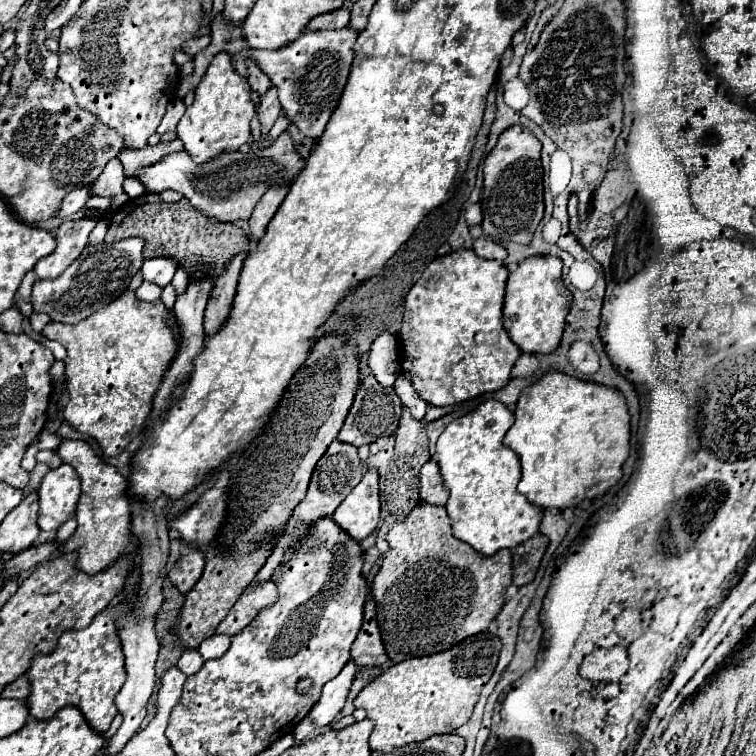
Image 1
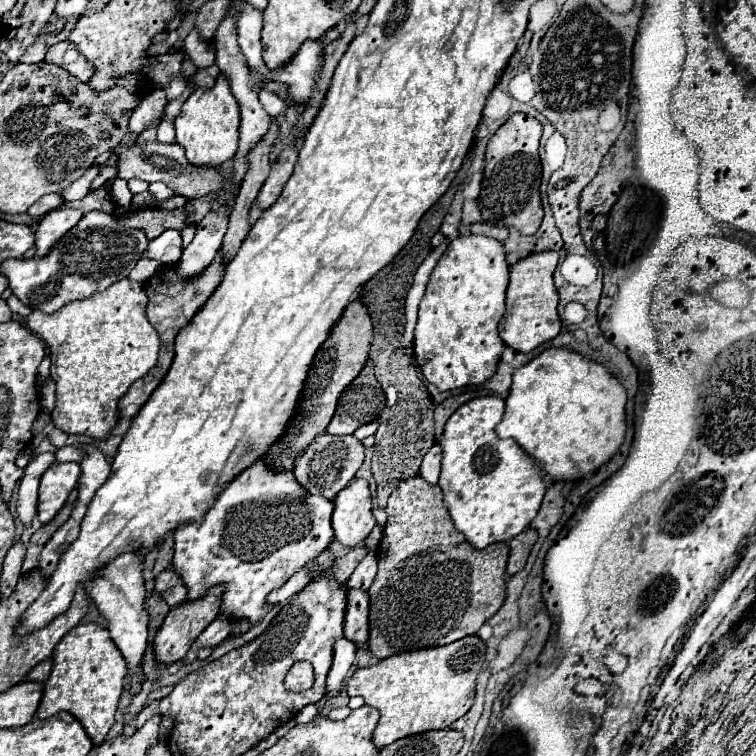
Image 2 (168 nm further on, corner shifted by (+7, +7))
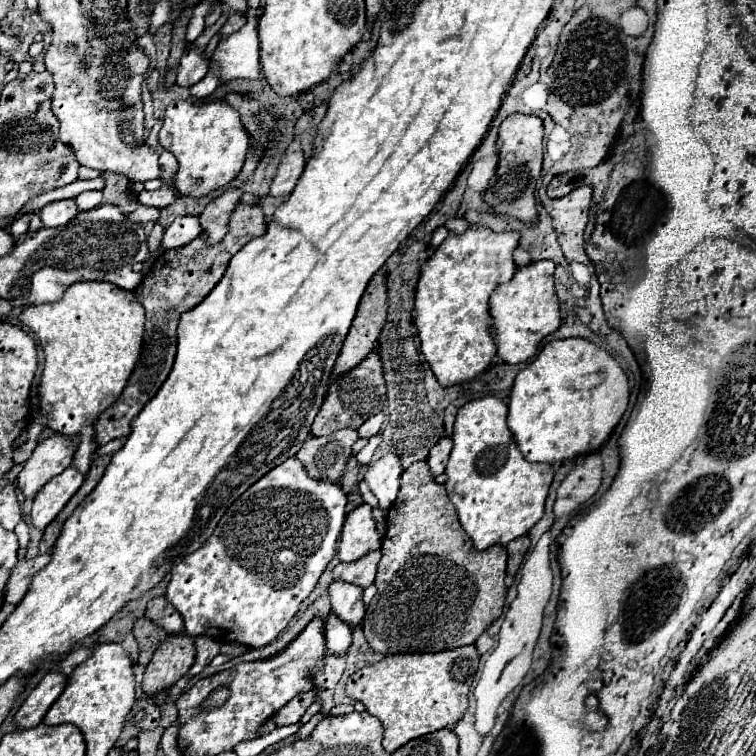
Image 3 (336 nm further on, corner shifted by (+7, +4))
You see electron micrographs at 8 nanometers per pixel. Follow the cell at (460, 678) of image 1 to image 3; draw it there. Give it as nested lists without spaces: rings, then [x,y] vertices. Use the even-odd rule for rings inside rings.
[[[474,645],[436,653],[388,655],[356,671],[346,683],[346,695],[362,701],[368,713],[382,721],[386,729],[384,749],[394,753],[410,739],[444,729],[462,717],[468,707],[468,689],[478,669],[478,657]]]

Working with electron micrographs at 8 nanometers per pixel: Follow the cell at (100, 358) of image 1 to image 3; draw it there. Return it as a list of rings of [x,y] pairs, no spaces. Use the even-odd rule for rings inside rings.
[[[102,281],[76,283],[68,287],[62,299],[30,305],[18,319],[38,337],[44,351],[39,395],[46,419],[43,424],[35,421],[29,425],[26,443],[14,451],[14,465],[28,461],[44,428],[62,435],[78,435],[88,423],[94,423],[120,397],[140,357],[144,337],[144,309],[134,293]]]

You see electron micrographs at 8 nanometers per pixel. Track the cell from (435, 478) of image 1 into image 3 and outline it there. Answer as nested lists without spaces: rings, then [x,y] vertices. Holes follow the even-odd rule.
[[[442,437],[442,439],[430,449],[428,465],[430,465],[430,471],[432,471],[434,477],[438,477],[438,475],[444,473],[444,467],[446,467],[446,463],[448,463],[450,451],[452,451],[452,439],[450,439],[450,437]]]

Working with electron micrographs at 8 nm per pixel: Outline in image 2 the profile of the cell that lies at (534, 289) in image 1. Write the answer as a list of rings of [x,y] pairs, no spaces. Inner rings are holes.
[[[538,252],[518,260],[510,266],[510,284],[506,292],[506,314],[502,318],[500,336],[504,344],[516,352],[532,352],[544,342],[560,334],[560,318],[556,312],[558,292],[552,280],[554,268],[558,264],[558,252]]]

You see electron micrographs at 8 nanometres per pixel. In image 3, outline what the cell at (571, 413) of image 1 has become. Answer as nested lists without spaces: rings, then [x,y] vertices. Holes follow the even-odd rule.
[[[582,337],[550,341],[542,347],[538,357],[514,379],[508,403],[508,427],[528,461],[560,465],[562,461],[596,451],[624,415],[628,407],[628,397],[628,377],[610,353]]]

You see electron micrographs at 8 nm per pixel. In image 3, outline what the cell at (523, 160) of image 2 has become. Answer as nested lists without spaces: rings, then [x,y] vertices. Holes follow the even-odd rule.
[[[516,113],[504,119],[504,123],[500,125],[500,137],[498,137],[500,163],[494,179],[490,181],[490,187],[484,193],[484,201],[492,207],[496,215],[518,217],[526,223],[536,221],[534,189],[542,169],[542,135],[544,135],[542,119],[536,115]]]

